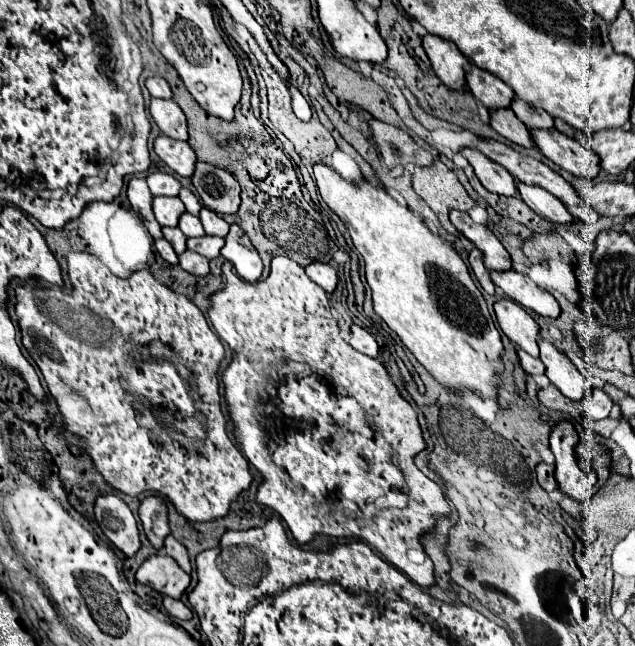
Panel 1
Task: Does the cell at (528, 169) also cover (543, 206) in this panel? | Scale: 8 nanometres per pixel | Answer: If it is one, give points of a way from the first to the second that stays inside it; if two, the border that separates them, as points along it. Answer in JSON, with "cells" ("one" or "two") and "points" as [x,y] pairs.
{"cells":"two","points":[[517,182],[540,186],[540,188],[551,192],[566,206]]}

